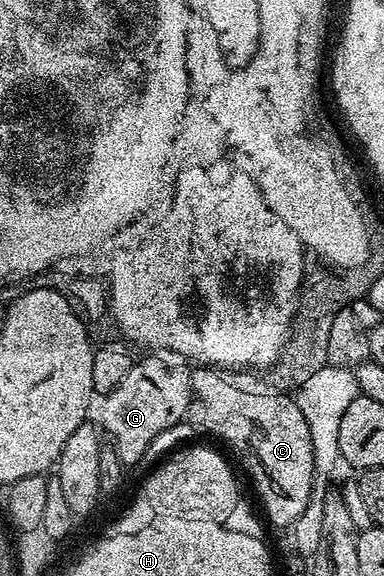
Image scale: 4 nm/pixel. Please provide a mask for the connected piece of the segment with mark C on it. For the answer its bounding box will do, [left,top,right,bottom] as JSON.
[189,366,314,529]

